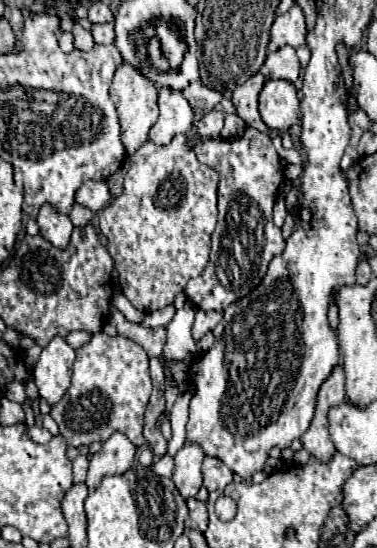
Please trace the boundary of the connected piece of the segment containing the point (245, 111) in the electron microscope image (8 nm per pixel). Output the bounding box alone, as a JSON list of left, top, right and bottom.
[231,74,279,138]

